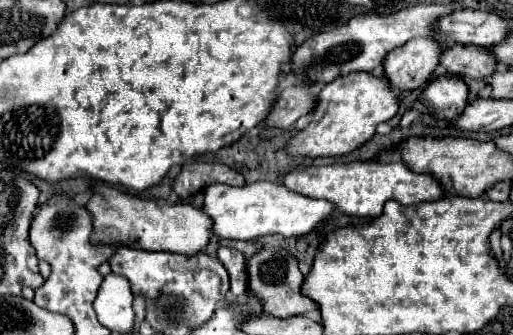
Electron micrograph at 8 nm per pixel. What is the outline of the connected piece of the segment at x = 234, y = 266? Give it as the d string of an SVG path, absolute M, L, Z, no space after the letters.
M219 248L217 258L223 262L231 276L231 294L241 296L247 294L247 260L235 248Z

